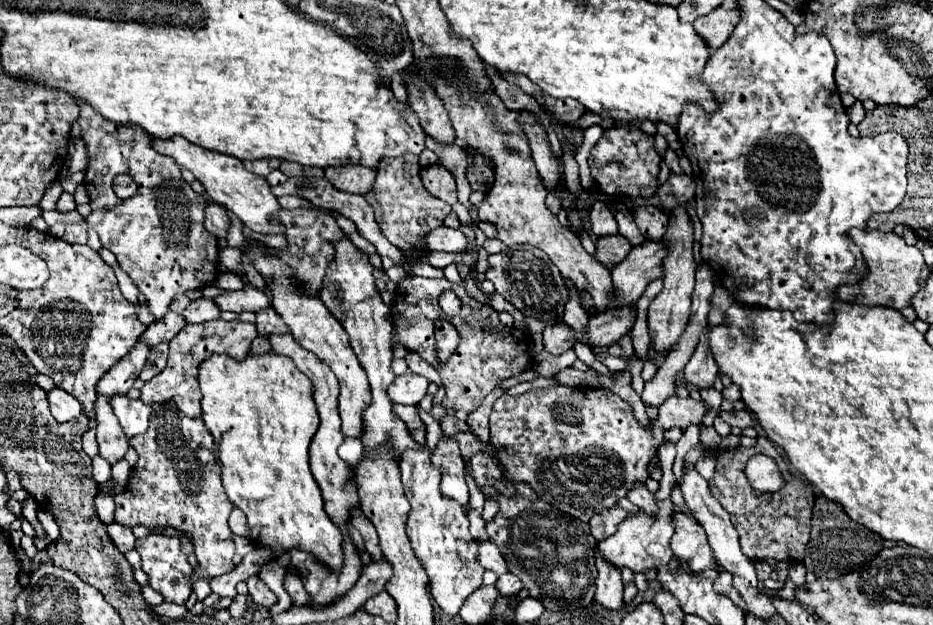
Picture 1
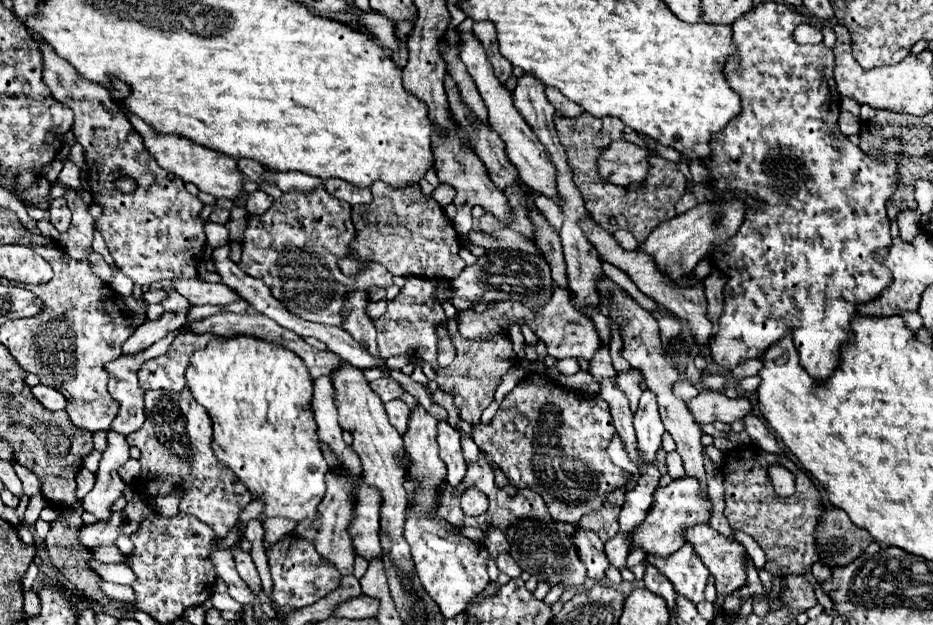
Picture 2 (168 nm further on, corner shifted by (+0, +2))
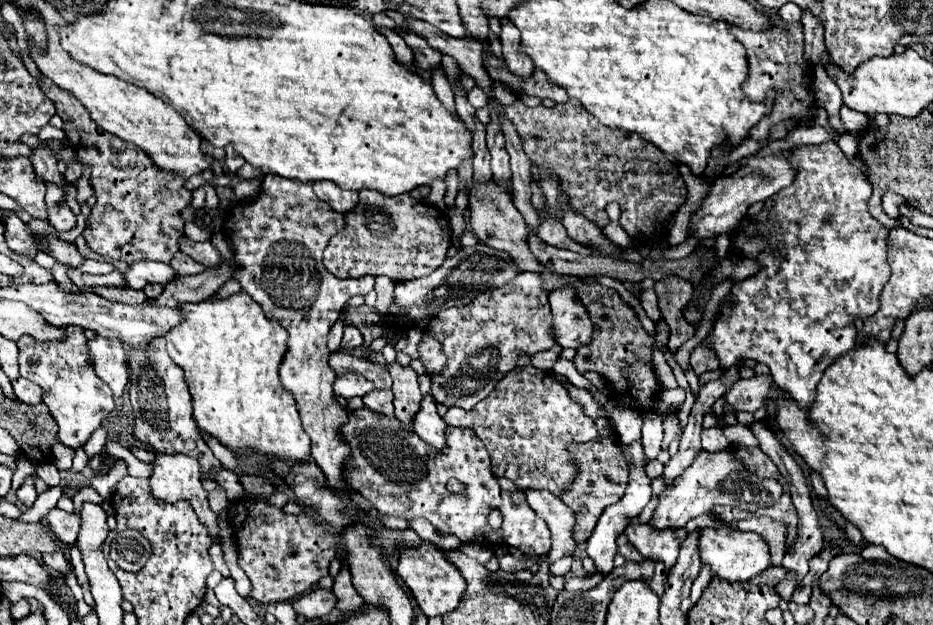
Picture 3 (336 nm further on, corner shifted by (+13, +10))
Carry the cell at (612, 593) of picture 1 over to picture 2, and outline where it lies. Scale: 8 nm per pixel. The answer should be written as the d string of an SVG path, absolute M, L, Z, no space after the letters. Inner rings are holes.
M576 526L574 534L572 534L572 542L574 542L576 550L580 552L580 560L584 562L584 566L588 570L588 578L602 580L604 572L610 564L608 564L608 558L604 556L604 544L596 536L596 532Z

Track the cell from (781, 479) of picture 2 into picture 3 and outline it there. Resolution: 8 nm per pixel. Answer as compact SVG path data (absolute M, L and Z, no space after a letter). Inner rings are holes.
M701 450L695 462L683 470L673 484L665 486L659 494L657 508L651 518L651 526L655 530L667 530L667 528L683 528L691 518L697 518L701 514L709 514L715 504L733 506L747 512L757 512L761 508L767 508L775 504L781 496L781 484L777 480L761 480L747 472L739 462L735 462L729 454L729 450L723 450L719 454L711 454Z

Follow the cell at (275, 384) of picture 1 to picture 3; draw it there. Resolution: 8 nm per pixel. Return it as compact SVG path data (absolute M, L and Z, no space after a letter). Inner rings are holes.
M237 292L225 300L207 298L197 304L183 304L181 310L185 314L183 324L167 332L165 338L171 360L185 372L197 426L229 448L245 466L255 470L269 468L277 480L285 480L295 466L311 460L311 440L301 428L295 400L279 384L279 366L287 354L287 332L267 320L263 308L245 292Z

